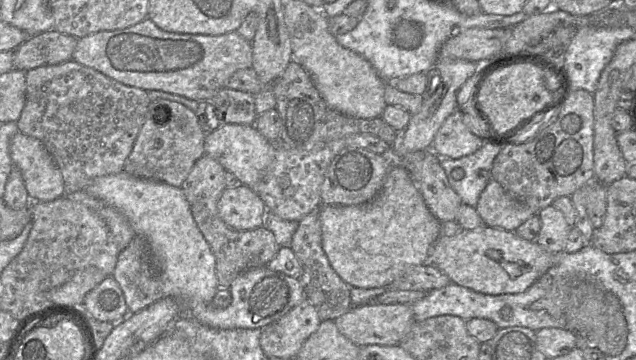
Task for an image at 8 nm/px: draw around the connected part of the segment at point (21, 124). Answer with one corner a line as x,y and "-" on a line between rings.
68,60
26,71
26,102
17,121
19,131
40,140
56,162
67,192
84,190
97,177
117,174
132,151
150,104
148,92

